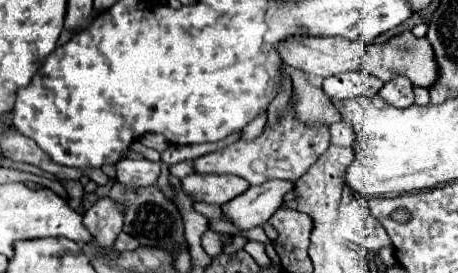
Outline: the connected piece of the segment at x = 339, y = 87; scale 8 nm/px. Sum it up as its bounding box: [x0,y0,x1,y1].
[323,72,383,100]

